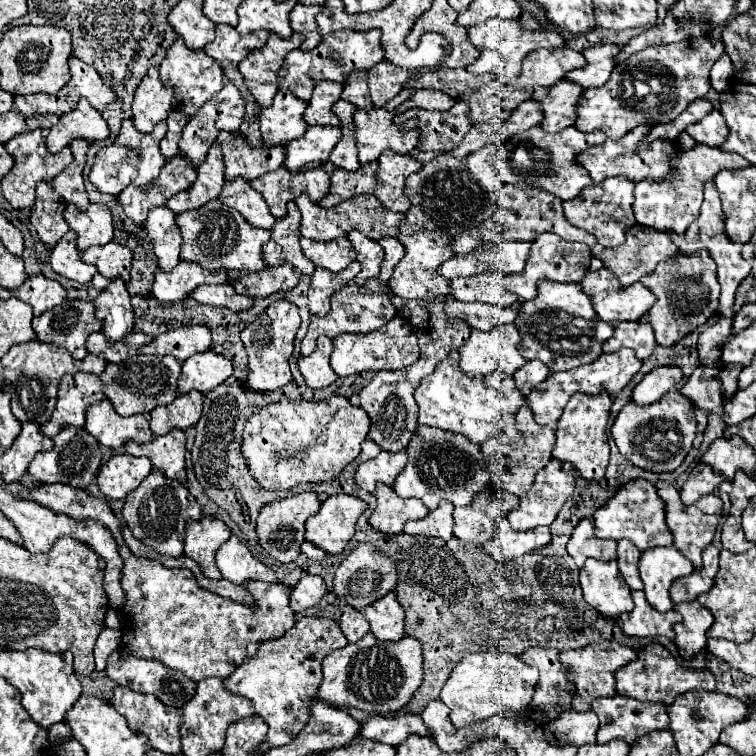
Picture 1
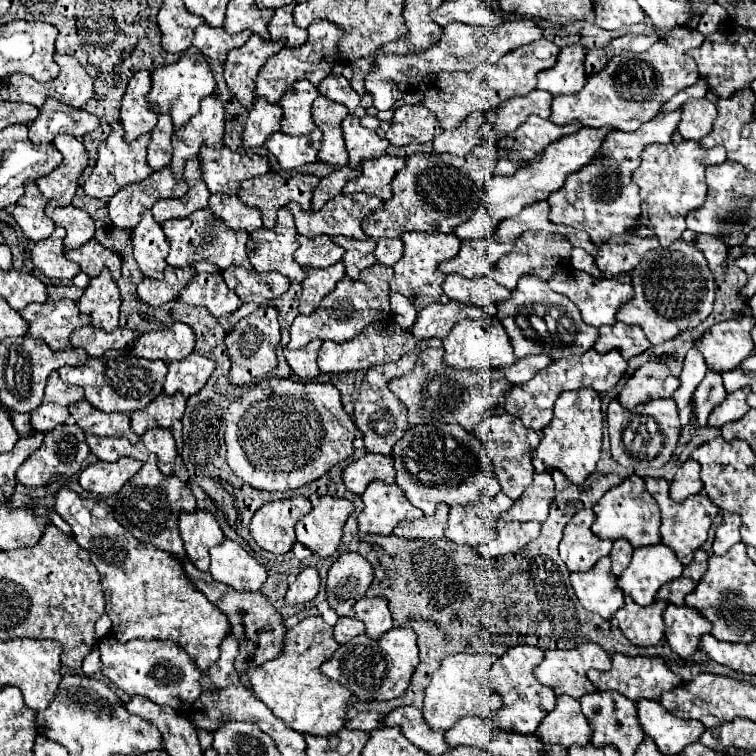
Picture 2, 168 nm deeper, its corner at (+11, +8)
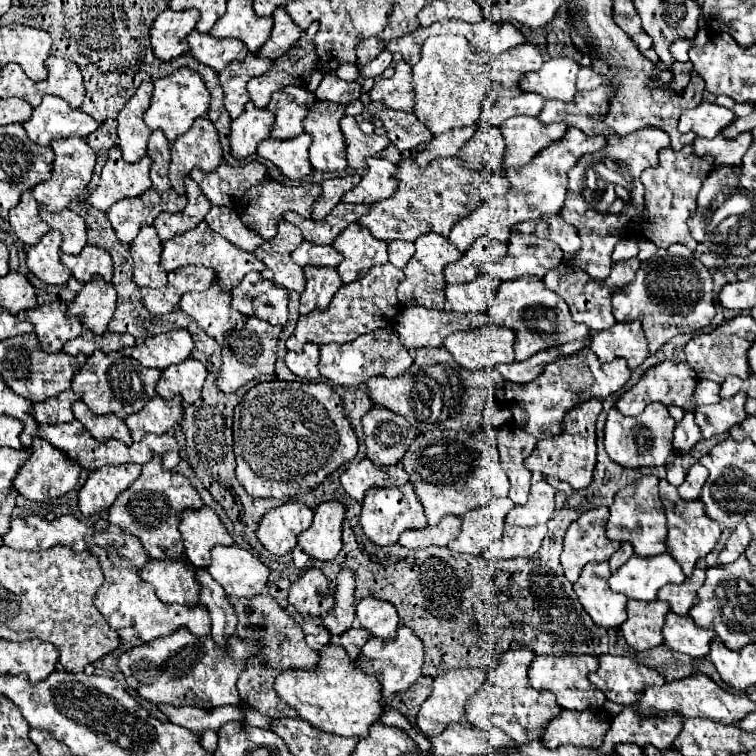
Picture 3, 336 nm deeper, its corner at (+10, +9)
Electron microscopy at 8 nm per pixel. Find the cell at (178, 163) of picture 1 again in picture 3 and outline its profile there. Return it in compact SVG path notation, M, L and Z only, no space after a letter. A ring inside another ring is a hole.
M152 187L140 199L120 199L106 211L118 239L122 243L130 243L142 223L152 223L158 213L178 213L186 207L186 195L178 195L174 189L168 189L166 195L158 195Z

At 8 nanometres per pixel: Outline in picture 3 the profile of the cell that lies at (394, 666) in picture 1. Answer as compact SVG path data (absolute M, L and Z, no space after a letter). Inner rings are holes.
M398 627L394 639L378 639L378 637L368 639L362 651L358 653L358 659L354 659L354 665L364 675L374 675L382 685L382 695L390 697L406 691L420 677L420 667L424 663L422 657L424 657L422 641L414 635L412 629Z

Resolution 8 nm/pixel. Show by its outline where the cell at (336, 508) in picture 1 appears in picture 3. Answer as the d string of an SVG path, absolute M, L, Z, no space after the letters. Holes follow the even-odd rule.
M340 501L322 503L316 513L312 525L306 533L298 535L298 545L310 557L318 561L334 559L342 549L342 521L346 515L346 507Z

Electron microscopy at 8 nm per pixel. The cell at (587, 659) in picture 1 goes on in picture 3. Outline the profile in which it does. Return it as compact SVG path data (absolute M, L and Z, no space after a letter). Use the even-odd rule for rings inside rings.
M548 655L548 657L534 657L528 677L534 689L552 691L562 709L584 711L588 707L602 707L606 701L602 691L592 687L592 683L588 681L588 673L596 669L598 669L598 657L594 655L562 655L562 657Z

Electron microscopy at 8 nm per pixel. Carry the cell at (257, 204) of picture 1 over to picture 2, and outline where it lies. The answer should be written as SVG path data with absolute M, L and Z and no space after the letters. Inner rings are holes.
M213 196L209 198L209 210L225 222L229 230L243 230L253 234L261 228L261 214L245 208L237 196Z

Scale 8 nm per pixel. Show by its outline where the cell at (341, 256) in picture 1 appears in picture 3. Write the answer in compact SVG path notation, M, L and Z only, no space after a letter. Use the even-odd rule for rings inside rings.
M302 241L300 247L292 253L292 259L300 267L306 267L306 265L318 265L318 267L330 265L330 267L336 267L342 261L342 253L334 251L332 245L316 245L316 243Z

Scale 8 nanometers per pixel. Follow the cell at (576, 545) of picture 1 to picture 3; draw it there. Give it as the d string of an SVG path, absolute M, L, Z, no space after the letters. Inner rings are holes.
M598 507L582 513L566 531L560 563L568 581L576 581L580 571L590 561L608 561L620 547L618 541L610 541L604 535L608 521L608 507Z

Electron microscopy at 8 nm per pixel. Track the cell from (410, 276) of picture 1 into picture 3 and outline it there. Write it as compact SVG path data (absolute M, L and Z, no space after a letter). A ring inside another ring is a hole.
M426 233L420 235L416 241L416 253L412 255L410 263L402 269L406 279L398 285L398 303L402 307L412 307L412 305L422 305L428 309L444 309L444 267L452 261L458 261L462 253L442 235L436 233Z

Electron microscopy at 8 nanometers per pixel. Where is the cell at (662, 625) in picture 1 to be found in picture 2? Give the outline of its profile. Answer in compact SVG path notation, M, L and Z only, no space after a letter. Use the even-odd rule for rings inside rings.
M625 598L625 606L617 610L615 618L625 638L637 646L655 646L663 640L663 610L665 602L655 600L649 606L639 606L633 600Z

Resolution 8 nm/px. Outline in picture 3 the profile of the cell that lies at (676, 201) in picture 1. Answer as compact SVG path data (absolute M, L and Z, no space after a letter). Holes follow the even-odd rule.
M692 145L682 147L680 151L674 149L664 149L658 153L658 165L648 167L642 171L642 185L644 185L644 219L642 219L642 233L644 237L652 239L658 247L666 249L674 243L682 243L688 249L696 249L696 241L692 239L686 221L696 213L696 197L698 197L698 181L702 181L710 169L712 169L712 159L708 163L706 157L694 155Z

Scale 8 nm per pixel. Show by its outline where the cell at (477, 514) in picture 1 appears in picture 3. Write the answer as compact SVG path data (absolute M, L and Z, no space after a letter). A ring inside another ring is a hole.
M504 497L490 505L466 511L462 515L462 529L460 535L448 543L452 551L458 553L482 553L490 547L490 543L502 537L502 525L506 513L514 507L514 503Z

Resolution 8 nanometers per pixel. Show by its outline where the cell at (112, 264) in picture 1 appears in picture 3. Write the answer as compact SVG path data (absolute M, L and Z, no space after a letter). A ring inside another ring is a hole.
M86 245L78 255L62 255L62 263L82 283L92 281L94 275L102 275L106 281L112 281L114 267L112 267L110 253L102 251L100 247Z

